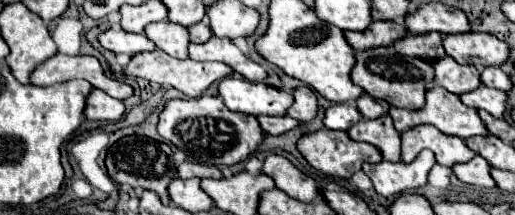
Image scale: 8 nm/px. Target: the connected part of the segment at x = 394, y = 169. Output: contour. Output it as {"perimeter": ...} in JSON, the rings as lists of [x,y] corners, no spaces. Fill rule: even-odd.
{"perimeter":[[[424,149],[410,163],[380,161],[376,165],[362,165],[362,171],[372,179],[378,195],[394,197],[408,189],[418,189],[418,187],[426,185],[428,171],[434,167],[434,163],[436,163],[436,159],[434,159],[432,151]]]}

